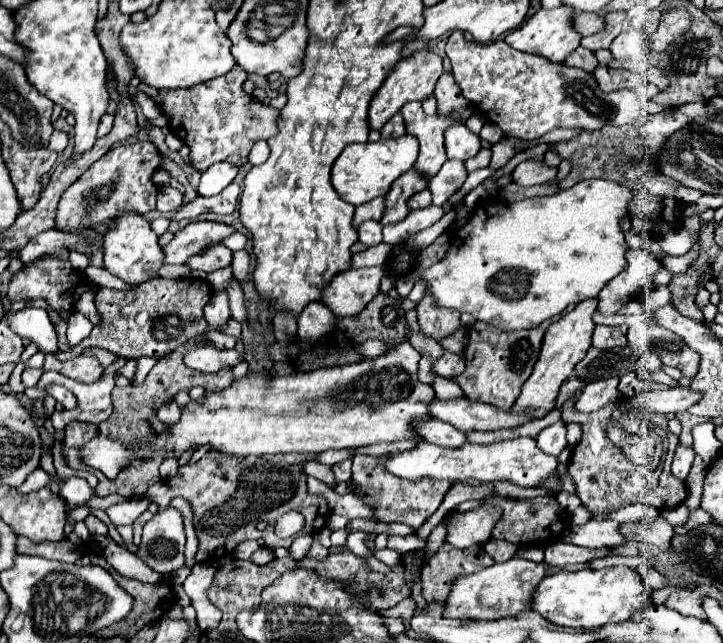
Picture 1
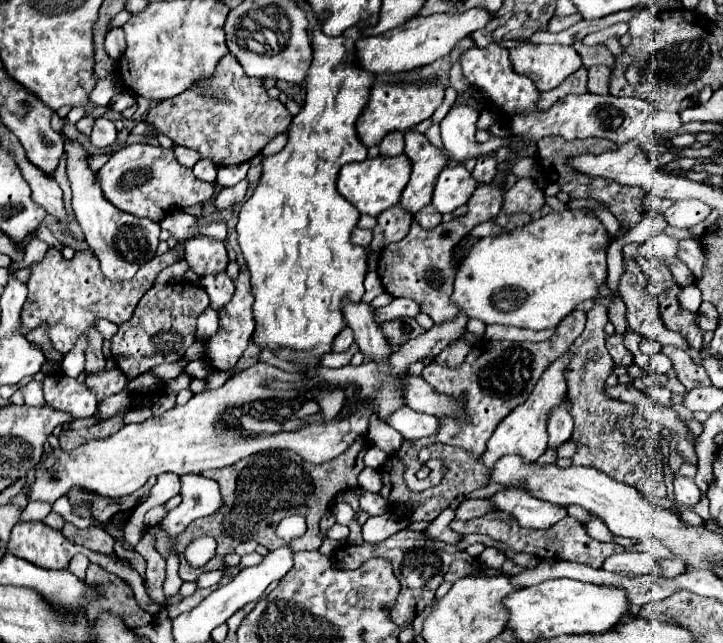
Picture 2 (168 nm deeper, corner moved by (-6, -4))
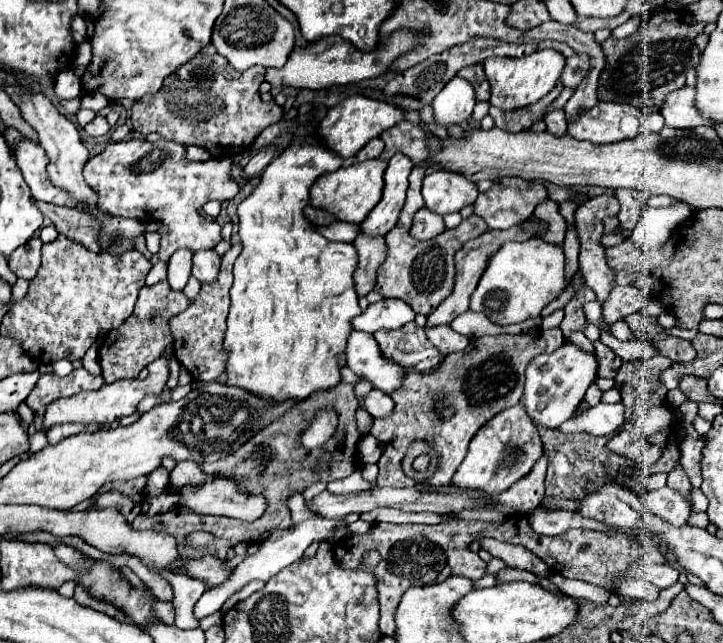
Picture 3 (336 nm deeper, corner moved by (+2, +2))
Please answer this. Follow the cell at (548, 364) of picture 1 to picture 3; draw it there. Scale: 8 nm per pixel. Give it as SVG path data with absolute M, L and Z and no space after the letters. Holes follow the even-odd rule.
M517 404L509 410L499 412L491 422L487 422L471 440L469 452L457 472L453 474L451 484L457 488L477 490L483 496L497 496L503 490L509 490L519 478L531 472L533 464L543 456L541 438L537 426L523 410L523 404Z

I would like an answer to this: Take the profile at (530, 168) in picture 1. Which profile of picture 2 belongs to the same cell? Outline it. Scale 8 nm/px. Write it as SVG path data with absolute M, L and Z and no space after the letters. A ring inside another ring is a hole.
M519 178L511 190L505 192L505 202L503 210L513 214L513 212L537 212L545 204L543 196L537 196L537 184L531 178Z

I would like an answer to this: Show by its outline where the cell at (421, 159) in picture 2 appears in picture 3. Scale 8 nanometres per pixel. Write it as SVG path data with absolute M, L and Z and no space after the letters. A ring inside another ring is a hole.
M395 154L385 168L383 174L383 196L379 204L369 212L369 216L361 222L359 232L365 236L385 236L397 222L399 212L405 204L405 192L409 186L411 160L403 158L403 154Z

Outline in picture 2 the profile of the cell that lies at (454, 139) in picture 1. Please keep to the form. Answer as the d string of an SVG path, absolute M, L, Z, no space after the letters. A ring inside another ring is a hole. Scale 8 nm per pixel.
M461 104L453 106L449 114L441 120L441 140L455 162L465 162L467 158L477 158L495 152L497 148L510 146L511 140L508 137L493 137L485 144L477 142L475 140L477 118L479 118L477 110L473 110L467 104Z

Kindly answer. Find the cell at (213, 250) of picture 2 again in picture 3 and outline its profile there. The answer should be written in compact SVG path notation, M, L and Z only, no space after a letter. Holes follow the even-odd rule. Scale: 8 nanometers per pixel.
M139 138L127 142L111 142L101 154L93 156L87 162L83 176L86 183L97 192L97 205L103 212L109 212L113 216L137 218L141 222L163 222L167 226L167 234L161 236L158 251L158 258L163 262L169 262L171 254L179 248L189 248L191 252L213 248L221 240L221 226L217 222L203 222L199 210L209 200L221 200L221 202L231 200L239 192L237 182L231 178L229 158L191 162L185 158L185 144L163 140L163 138L159 138L157 142L147 142Z

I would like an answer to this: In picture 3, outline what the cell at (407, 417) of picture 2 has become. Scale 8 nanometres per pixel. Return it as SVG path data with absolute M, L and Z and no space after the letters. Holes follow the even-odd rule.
M371 390L367 396L363 396L361 398L361 408L365 408L373 418L385 418L385 416L389 416L391 414L391 410L393 410L393 400L387 396L387 394L383 394L383 392L379 392L379 390Z

